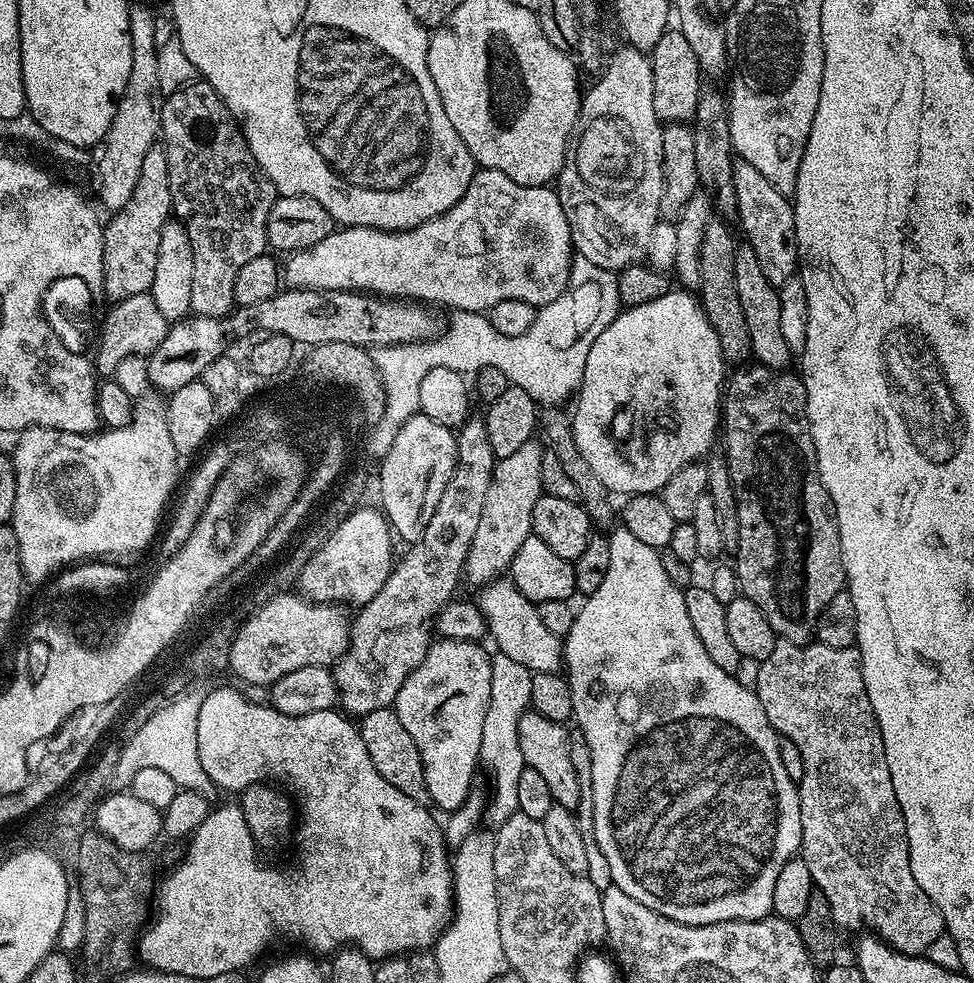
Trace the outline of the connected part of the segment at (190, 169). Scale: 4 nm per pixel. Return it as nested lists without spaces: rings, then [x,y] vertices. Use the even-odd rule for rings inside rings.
[[[197,78],[192,83],[182,86],[178,90],[174,90],[174,94],[165,96],[164,105],[162,106],[160,134],[164,149],[166,150],[166,162],[170,166],[172,210],[175,219],[184,225],[186,234],[190,238],[190,250],[194,254],[194,279],[192,279],[190,289],[190,306],[192,307],[192,312],[197,316],[225,317],[233,311],[236,304],[236,299],[234,298],[234,282],[238,278],[238,270],[242,270],[242,266],[246,266],[246,262],[250,262],[250,258],[258,258],[265,255],[268,248],[268,219],[270,218],[270,210],[274,206],[276,199],[278,199],[277,190],[270,182],[268,175],[258,166],[258,162],[254,158],[254,154],[242,134],[240,123],[232,117],[230,110],[226,106],[226,102],[222,102],[218,90],[214,90],[214,86],[210,86],[207,80],[203,78]]]

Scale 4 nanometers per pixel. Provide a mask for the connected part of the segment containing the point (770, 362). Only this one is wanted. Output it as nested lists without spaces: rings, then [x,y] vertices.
[[[746,242],[736,245],[734,274],[738,282],[738,299],[742,302],[742,315],[746,317],[746,330],[750,330],[753,357],[765,368],[787,369],[791,360],[793,363],[794,353],[790,346],[786,346],[786,338],[782,338],[780,293],[777,285],[770,283],[766,274],[762,274],[762,266]]]

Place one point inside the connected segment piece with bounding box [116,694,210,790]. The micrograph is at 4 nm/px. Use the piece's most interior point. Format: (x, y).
(169, 739)

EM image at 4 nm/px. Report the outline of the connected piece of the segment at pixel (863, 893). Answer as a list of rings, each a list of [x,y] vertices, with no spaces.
[[[777,639],[770,658],[760,661],[758,682],[754,691],[762,702],[762,710],[766,710],[766,718],[770,718],[772,729],[781,737],[792,740],[801,751],[805,773],[798,783],[800,813],[802,814],[800,852],[806,866],[810,866],[815,891],[821,892],[826,898],[826,902],[830,902],[830,910],[834,914],[837,925],[841,929],[864,928],[860,930],[867,930],[871,935],[880,937],[894,951],[907,956],[927,953],[930,942],[934,942],[934,938],[945,935],[944,919],[938,906],[934,906],[934,902],[930,902],[926,890],[922,890],[922,886],[918,886],[917,880],[914,879],[914,870],[910,870],[910,846],[906,838],[906,822],[902,818],[902,810],[898,806],[898,798],[894,794],[894,782],[890,782],[890,766],[886,766],[886,746],[882,746],[882,730],[878,726],[878,718],[874,718],[874,706],[870,706],[870,698],[866,694],[866,682],[862,678],[860,669],[860,649],[855,646],[835,648],[819,642],[802,645],[789,640]]]

